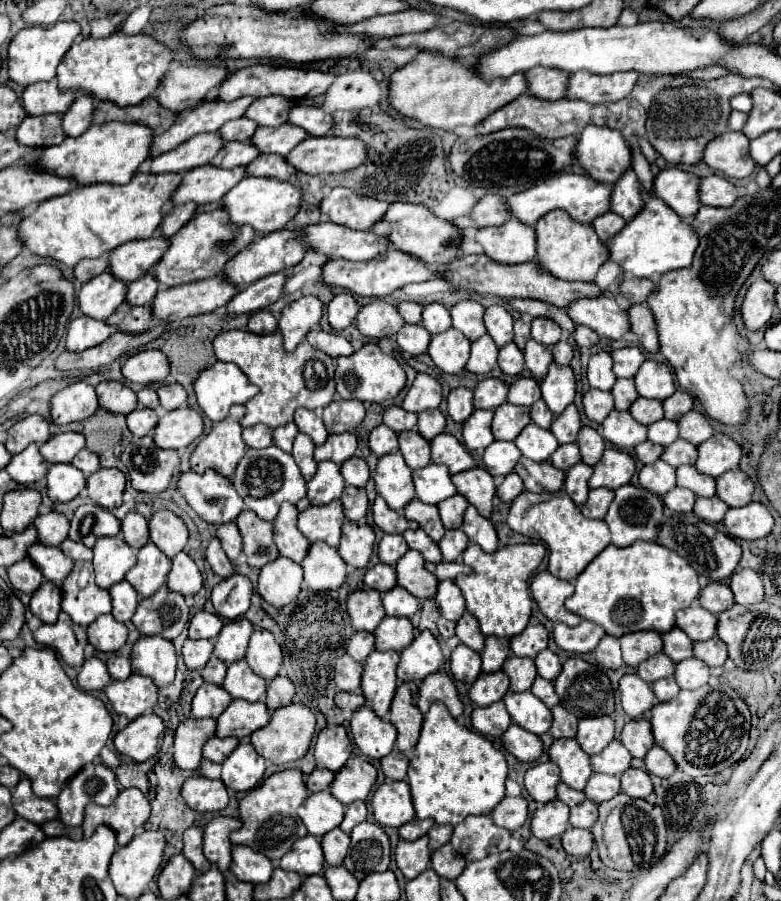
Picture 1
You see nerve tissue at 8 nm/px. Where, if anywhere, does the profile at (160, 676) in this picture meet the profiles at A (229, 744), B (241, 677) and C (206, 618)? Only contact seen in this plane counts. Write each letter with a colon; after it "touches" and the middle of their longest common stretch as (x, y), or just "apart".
A: apart
B: apart
C: apart

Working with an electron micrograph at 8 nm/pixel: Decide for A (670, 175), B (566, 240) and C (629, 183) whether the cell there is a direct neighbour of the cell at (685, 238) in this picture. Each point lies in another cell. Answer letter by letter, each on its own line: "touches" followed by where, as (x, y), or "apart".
A: touches (671, 208)
B: touches (608, 250)
C: touches (643, 206)

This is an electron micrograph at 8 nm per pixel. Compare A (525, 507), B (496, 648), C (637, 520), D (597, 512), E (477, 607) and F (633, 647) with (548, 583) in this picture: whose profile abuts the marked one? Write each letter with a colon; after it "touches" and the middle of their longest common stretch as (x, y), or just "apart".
A: touches (558, 577)
B: apart
C: apart
D: apart
E: touches (528, 588)
F: apart

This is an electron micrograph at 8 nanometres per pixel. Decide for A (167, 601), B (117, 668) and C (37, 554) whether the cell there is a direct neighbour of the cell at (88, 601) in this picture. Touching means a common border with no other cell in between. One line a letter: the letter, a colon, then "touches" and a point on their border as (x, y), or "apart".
A: apart
B: apart
C: touches (68, 573)

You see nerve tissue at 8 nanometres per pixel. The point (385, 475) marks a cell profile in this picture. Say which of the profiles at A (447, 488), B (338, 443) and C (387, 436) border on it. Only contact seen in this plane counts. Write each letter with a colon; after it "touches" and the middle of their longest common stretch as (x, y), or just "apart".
A: touches (413, 484)
B: apart
C: touches (388, 453)

